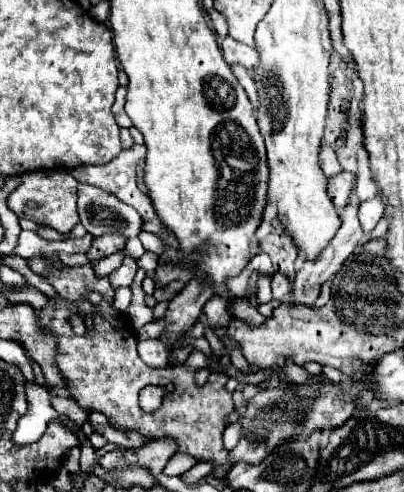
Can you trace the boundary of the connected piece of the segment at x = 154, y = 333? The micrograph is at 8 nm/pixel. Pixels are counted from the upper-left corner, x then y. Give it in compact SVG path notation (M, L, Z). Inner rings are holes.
M163 320L159 322L149 322L143 328L137 330L137 338L139 340L151 340L151 338L159 338L159 334L163 334Z

